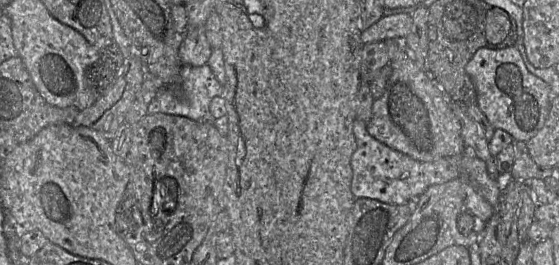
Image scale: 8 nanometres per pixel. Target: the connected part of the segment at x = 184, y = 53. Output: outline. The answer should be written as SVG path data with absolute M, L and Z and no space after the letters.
M188 28L182 37L179 57L183 65L202 66L208 63L213 48L204 28Z

